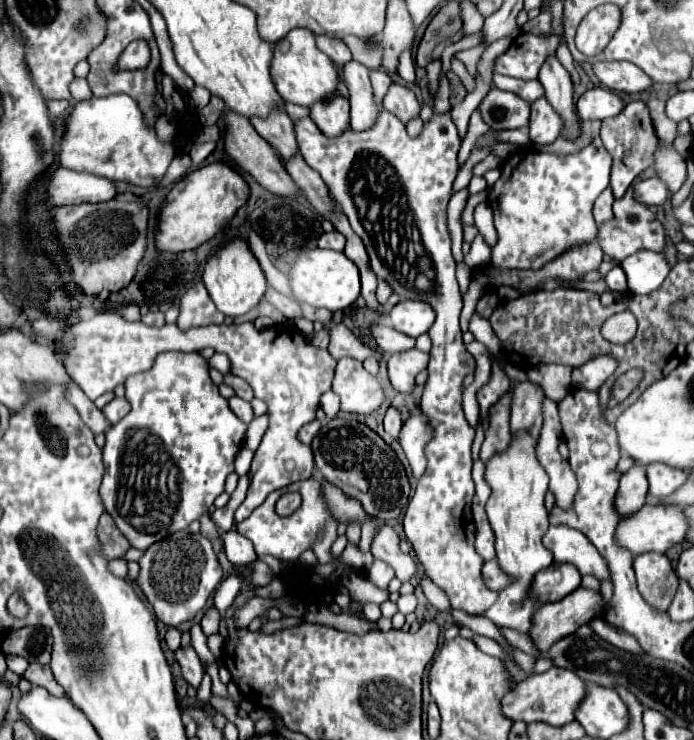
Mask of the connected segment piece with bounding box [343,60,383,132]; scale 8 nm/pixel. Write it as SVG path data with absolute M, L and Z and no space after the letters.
M351 60L343 68L343 76L347 80L349 88L349 102L351 102L351 130L363 132L365 128L371 128L377 122L377 116L381 114L383 106L375 102L371 80L369 80L369 68L363 64Z

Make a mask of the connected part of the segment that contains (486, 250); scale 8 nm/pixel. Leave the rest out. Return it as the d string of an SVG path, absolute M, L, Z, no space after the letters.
M477 234L475 240L473 240L473 244L471 244L471 252L465 256L465 264L475 270L475 268L487 264L489 258L491 258L491 248L485 244L483 236Z

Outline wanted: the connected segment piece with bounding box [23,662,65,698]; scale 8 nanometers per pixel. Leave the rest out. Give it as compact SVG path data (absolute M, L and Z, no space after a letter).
M35 662L33 666L29 666L23 674L23 678L27 678L31 684L37 684L37 686L43 686L47 688L53 696L65 696L65 690L55 682L53 674L51 674L51 668L49 666L43 666L39 662Z

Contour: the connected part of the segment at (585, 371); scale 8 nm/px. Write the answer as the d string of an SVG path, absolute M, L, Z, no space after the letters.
M609 354L597 356L589 362L585 362L583 366L573 370L573 386L577 388L589 388L589 390L597 390L617 368L617 360Z

